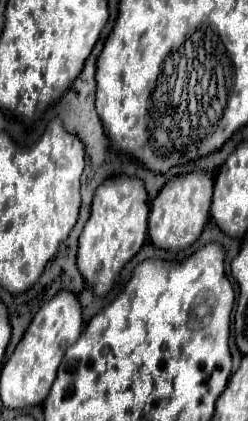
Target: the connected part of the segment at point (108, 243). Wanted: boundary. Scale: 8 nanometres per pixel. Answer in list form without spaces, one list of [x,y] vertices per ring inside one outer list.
[[[110,178],[96,190],[92,214],[78,238],[78,270],[96,296],[104,296],[114,288],[126,262],[142,248],[148,230],[148,212],[148,196],[138,178]]]

